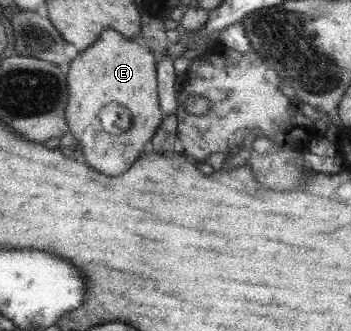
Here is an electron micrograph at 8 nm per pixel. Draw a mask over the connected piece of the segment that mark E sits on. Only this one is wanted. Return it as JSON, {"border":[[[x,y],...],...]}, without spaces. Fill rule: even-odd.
{"border":[[[104,29],[98,40],[78,53],[69,64],[66,77],[68,105],[64,109],[64,119],[68,132],[80,146],[83,156],[80,159],[96,169],[98,174],[110,177],[122,175],[149,148],[149,141],[163,118],[158,106],[154,56],[138,39],[124,40],[112,29]],[[112,106],[120,107],[118,117],[126,121],[126,127],[118,123],[118,133],[106,133],[100,121],[102,111],[106,111],[104,108]]]}

